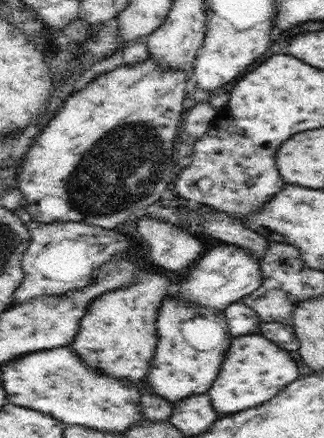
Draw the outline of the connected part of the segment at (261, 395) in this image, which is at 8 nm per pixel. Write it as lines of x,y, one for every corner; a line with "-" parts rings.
263,334
243,336
235,340
231,356
227,356
227,364
223,366
223,376
219,376
219,384
215,384
215,388
209,394
213,396
215,408
219,408
219,412
223,412
225,416
237,414
271,402
297,376
297,362
277,342

